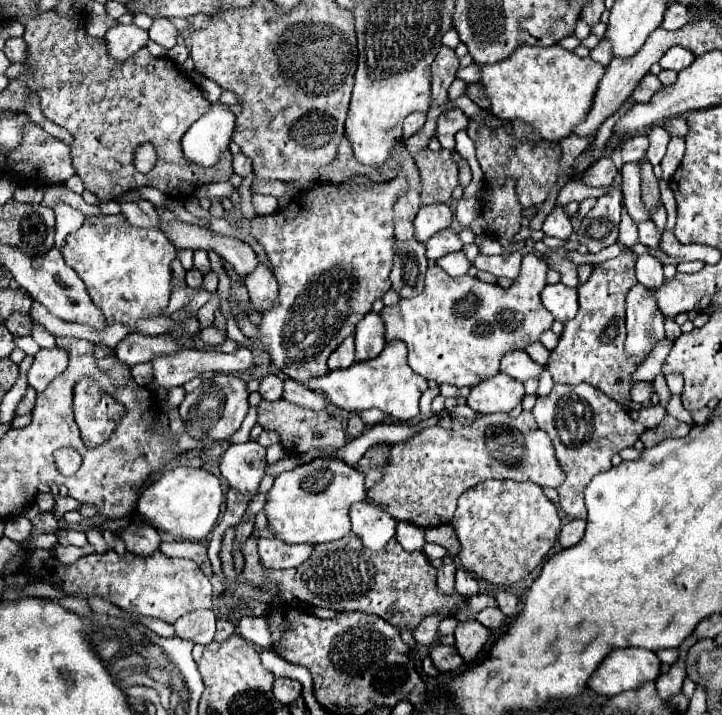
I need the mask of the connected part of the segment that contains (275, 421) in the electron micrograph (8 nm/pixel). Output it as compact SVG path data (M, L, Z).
M262 400L258 404L258 424L264 428L264 430L274 430L280 434L280 442L284 446L284 450L292 456L298 456L298 454L304 454L308 450L314 450L314 448L320 448L320 450L338 450L342 448L342 444L346 444L346 434L344 434L344 428L342 424L326 414L326 412L312 412L312 410L306 410L302 406L294 406L286 400L278 400L278 402L266 402Z

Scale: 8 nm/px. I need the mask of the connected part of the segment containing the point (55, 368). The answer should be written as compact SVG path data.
M54 346L50 350L40 350L34 356L34 364L28 372L28 384L36 392L44 392L50 380L60 376L66 370L66 366L68 366L68 354L62 348Z

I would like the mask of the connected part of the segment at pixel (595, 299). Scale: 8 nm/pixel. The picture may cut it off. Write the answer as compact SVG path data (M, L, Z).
M630 250L594 266L592 276L578 288L578 314L574 320L564 324L558 346L550 352L546 368L550 370L554 382L558 384L580 384L588 382L614 398L616 402L628 400L632 382L632 372L636 370L636 360L628 360L624 354L626 326L624 326L624 304L630 286L636 286L634 258Z

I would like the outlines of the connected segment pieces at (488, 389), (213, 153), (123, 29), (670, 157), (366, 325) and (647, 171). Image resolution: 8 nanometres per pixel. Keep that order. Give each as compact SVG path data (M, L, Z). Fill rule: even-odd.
M498 372L496 376L476 384L468 394L468 406L480 414L510 412L524 396L524 384Z
M214 102L208 114L198 118L182 138L182 150L186 158L202 166L218 162L220 154L228 148L234 132L236 116L226 104Z
M116 24L114 28L110 28L104 36L106 44L108 44L108 52L112 58L116 58L118 62L126 60L128 56L132 56L136 50L140 50L142 46L146 46L148 42L148 32L138 28L136 24Z
M672 138L670 144L668 144L668 152L666 152L666 156L660 164L662 172L664 172L664 180L668 180L674 174L674 170L682 162L682 156L684 156L684 140L682 138Z
M368 312L358 324L356 324L356 362L364 362L370 358L376 358L384 350L384 324L380 314Z
M642 158L642 170L640 170L640 178L642 178L642 202L646 204L648 212L654 210L656 204L660 204L660 190L658 190L658 180L652 174L652 164Z

